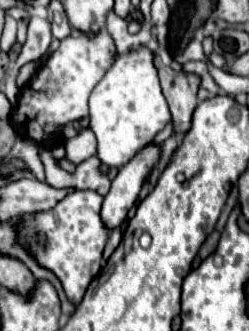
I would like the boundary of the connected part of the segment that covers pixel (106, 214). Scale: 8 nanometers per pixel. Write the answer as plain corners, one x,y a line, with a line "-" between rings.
149,143
141,153
137,153
127,165
119,169
119,175
113,179
111,191
103,199
101,207
101,221
107,229
115,229
125,221
127,211
137,201
141,185
153,165
157,165
157,159
159,149

